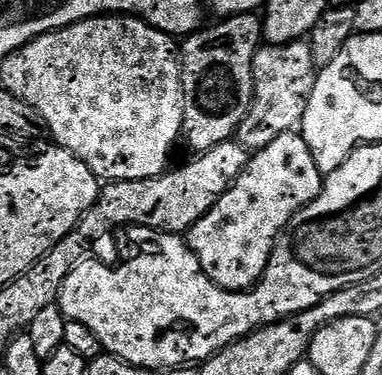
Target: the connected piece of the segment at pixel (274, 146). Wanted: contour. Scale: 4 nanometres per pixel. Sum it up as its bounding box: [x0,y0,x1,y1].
[187,130,323,291]

